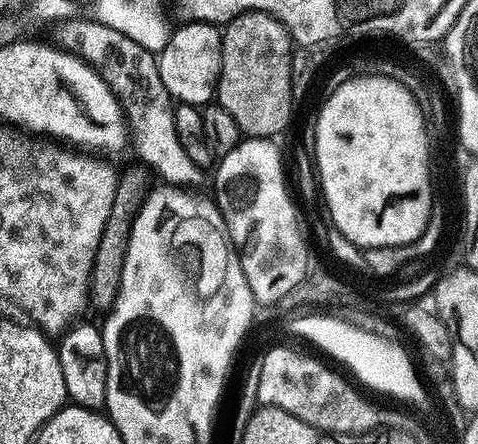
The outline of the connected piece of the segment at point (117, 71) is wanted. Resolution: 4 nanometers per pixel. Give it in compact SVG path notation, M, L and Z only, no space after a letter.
M85 18L68 20L64 23L60 23L57 30L59 30L60 40L58 40L58 43L62 45L62 47L66 49L66 51L73 52L75 53L75 55L80 56L81 59L83 59L83 61L85 61L85 63L88 64L90 68L92 68L93 70L97 70L97 74L101 74L101 78L103 79L103 81L105 81L107 85L110 86L110 88L113 90L113 94L117 98L117 102L119 103L119 105L121 105L121 107L123 107L123 115L127 117L127 123L129 125L129 136L130 139L133 141L133 148L135 144L136 154L144 160L140 161L142 161L142 163L146 165L146 167L150 169L150 171L154 173L154 175L158 177L158 179L160 176L160 178L163 179L160 181L162 181L164 185L176 186L187 190L196 190L195 188L203 188L206 186L206 184L208 187L208 173L206 176L206 174L203 173L206 171L204 171L204 169L197 162L193 162L193 158L189 158L189 154L185 154L185 146L181 146L181 142L177 138L177 132L175 130L175 113L173 109L173 101L171 95L169 95L169 93L167 93L167 91L165 90L165 82L161 82L161 74L159 73L159 62L156 53L145 50L145 46L137 46L137 42L133 42L133 38L129 38L125 34L121 34L120 32L118 32L117 30L113 30L109 26L105 26L99 20L94 18L88 18L88 20L85 20Z

